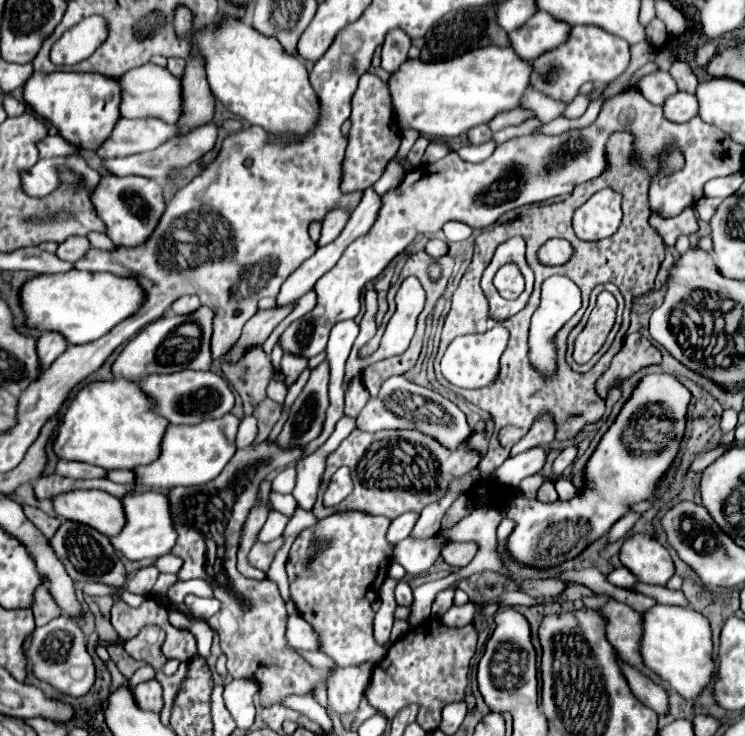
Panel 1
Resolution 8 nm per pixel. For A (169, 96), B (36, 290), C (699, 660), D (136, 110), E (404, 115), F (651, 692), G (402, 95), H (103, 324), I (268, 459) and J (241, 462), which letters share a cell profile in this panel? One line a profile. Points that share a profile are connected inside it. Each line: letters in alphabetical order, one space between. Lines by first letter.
A D
B H
C
E G
F
I J

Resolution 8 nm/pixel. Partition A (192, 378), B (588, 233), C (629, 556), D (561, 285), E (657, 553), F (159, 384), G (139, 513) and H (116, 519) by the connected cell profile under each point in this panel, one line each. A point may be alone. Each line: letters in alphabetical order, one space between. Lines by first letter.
A F
B
C E
D
G
H

